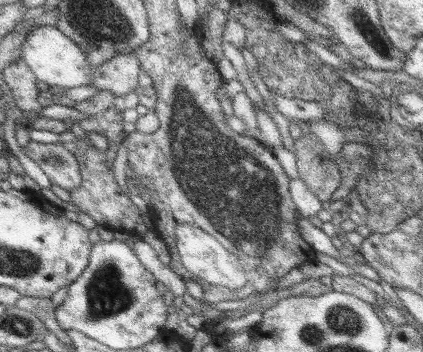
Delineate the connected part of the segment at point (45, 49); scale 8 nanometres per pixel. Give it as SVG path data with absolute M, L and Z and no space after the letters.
M55 25L34 26L26 32L20 59L27 64L35 78L49 87L57 86L65 91L82 86L91 86L93 68L89 65L85 52L63 34Z

